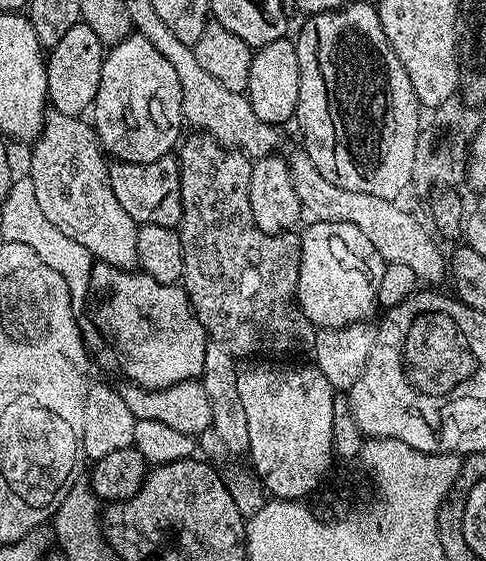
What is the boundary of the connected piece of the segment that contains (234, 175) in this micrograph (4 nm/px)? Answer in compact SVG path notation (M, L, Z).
M196 131L177 148L181 174L181 218L177 231L185 250L185 270L181 286L214 343L236 358L295 358L298 352L310 353L315 346L316 327L299 305L299 267L301 246L294 231L275 236L257 230L253 209L249 207L249 178L252 161L233 148L221 146L207 133Z

